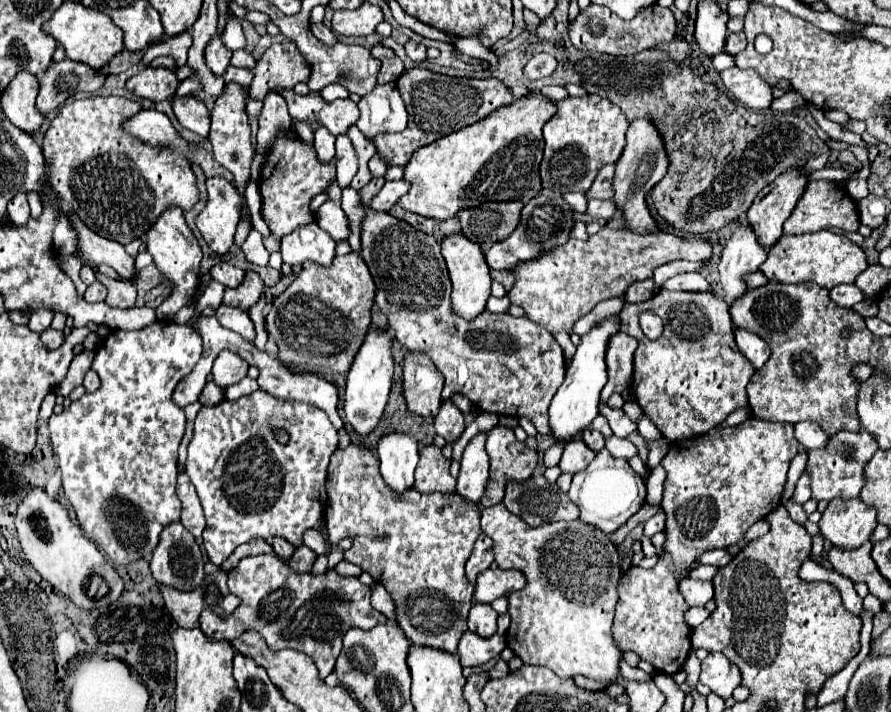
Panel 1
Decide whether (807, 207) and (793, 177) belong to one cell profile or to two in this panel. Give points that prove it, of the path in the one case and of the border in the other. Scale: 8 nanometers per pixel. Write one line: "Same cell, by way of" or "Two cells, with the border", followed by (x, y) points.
Two cells, with the border (784, 234), (783, 223), (791, 216), (810, 180)

